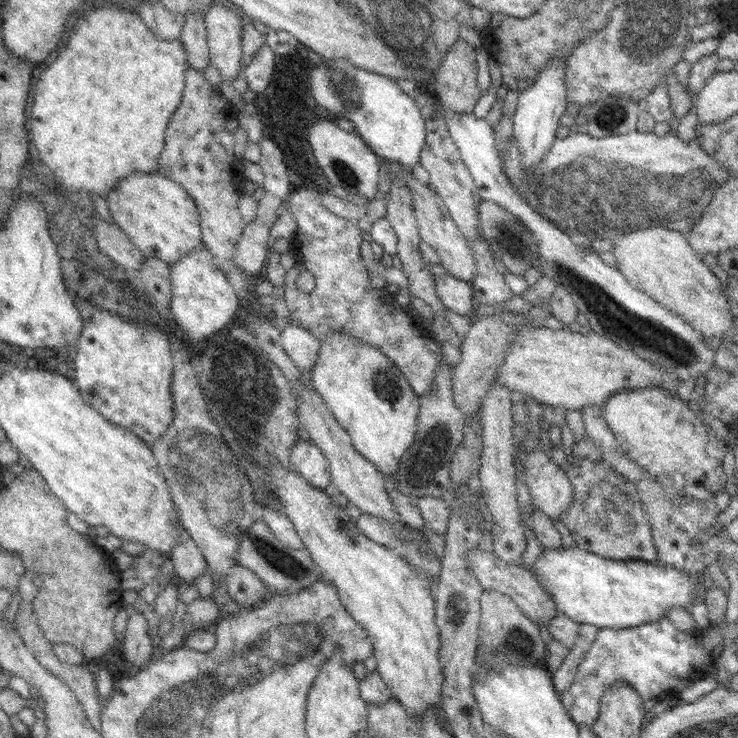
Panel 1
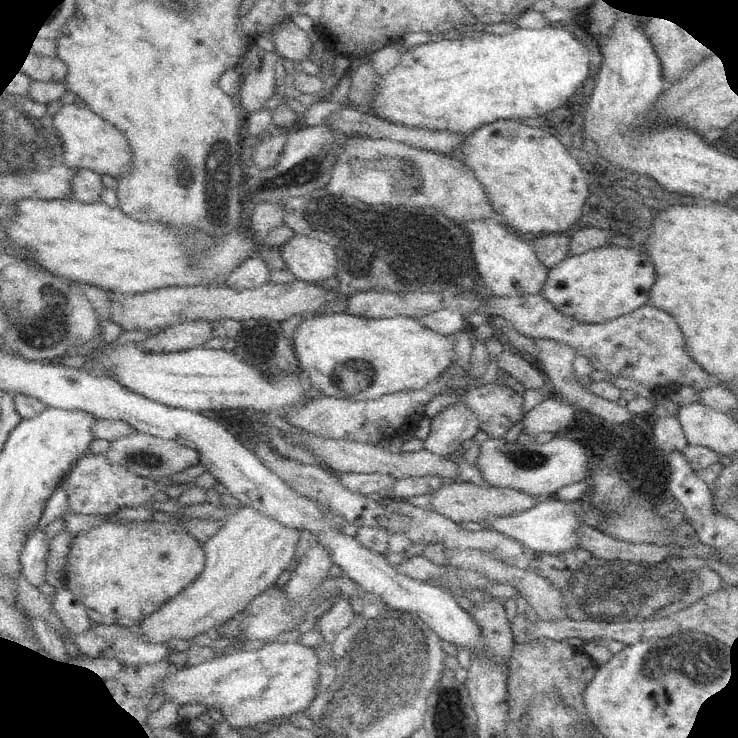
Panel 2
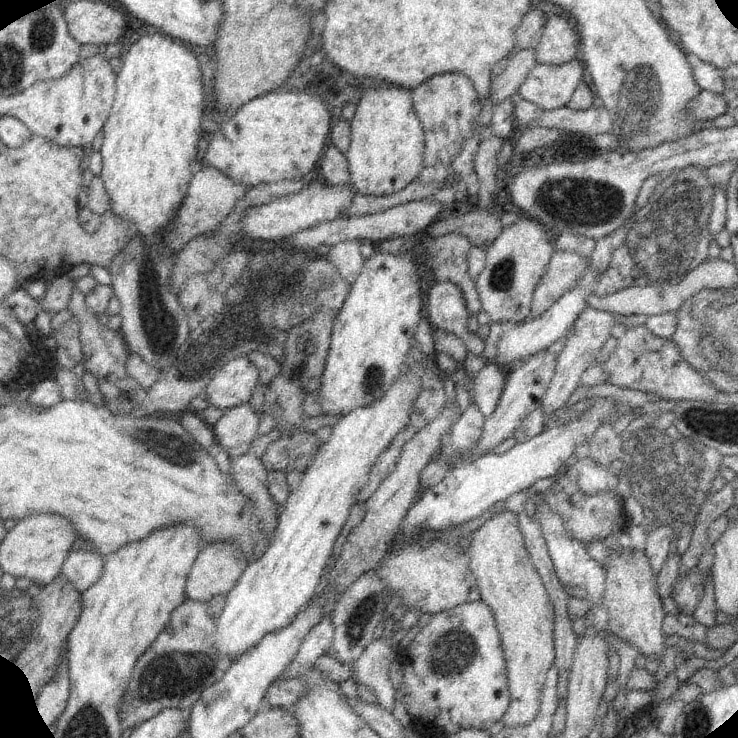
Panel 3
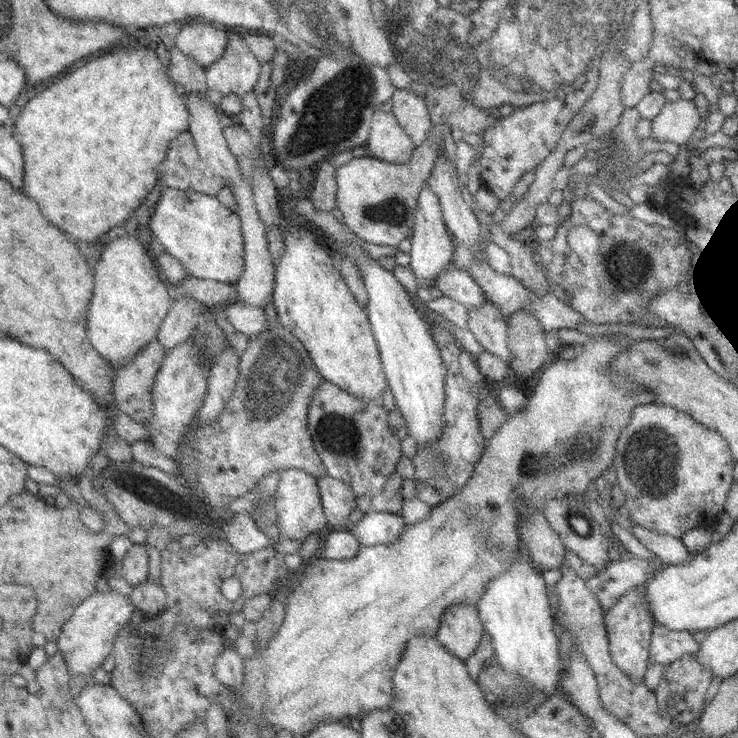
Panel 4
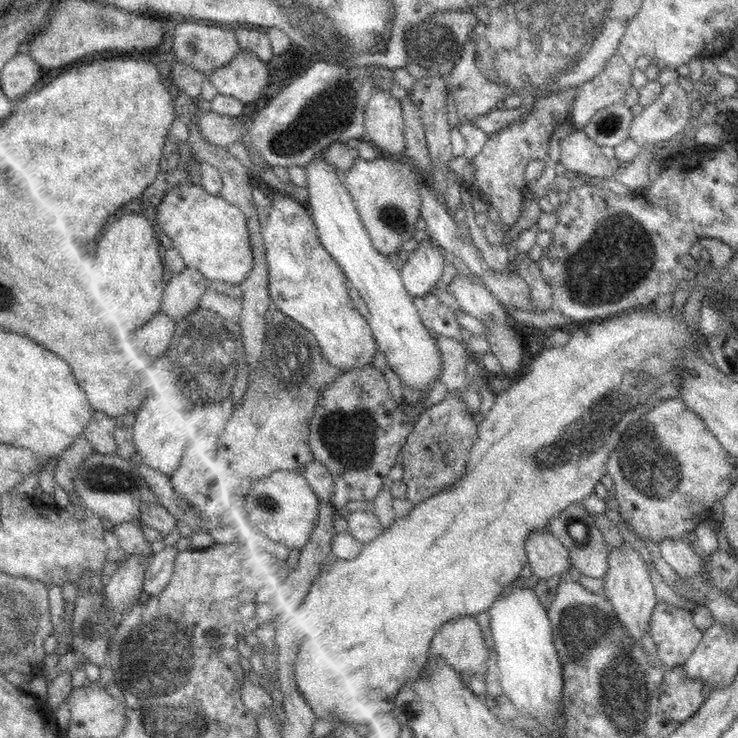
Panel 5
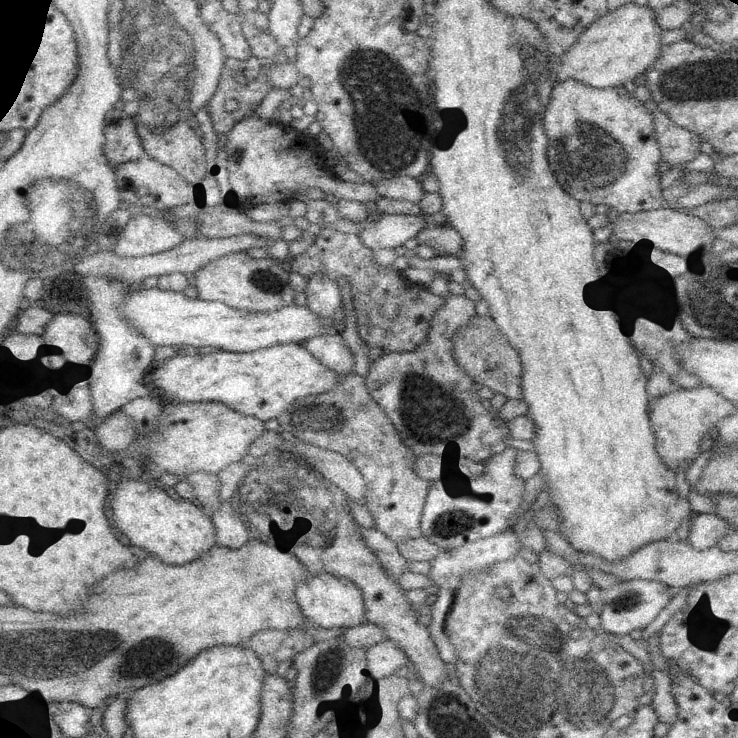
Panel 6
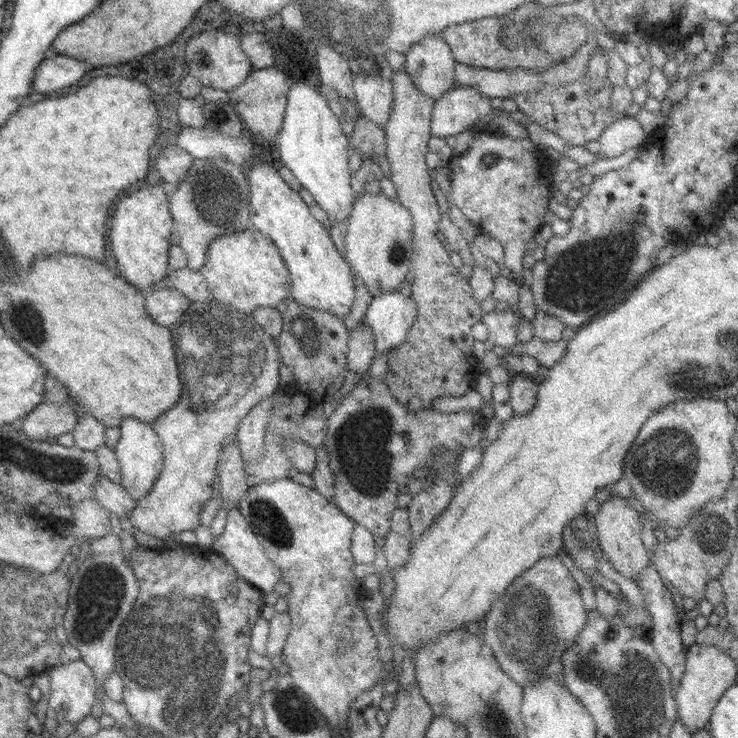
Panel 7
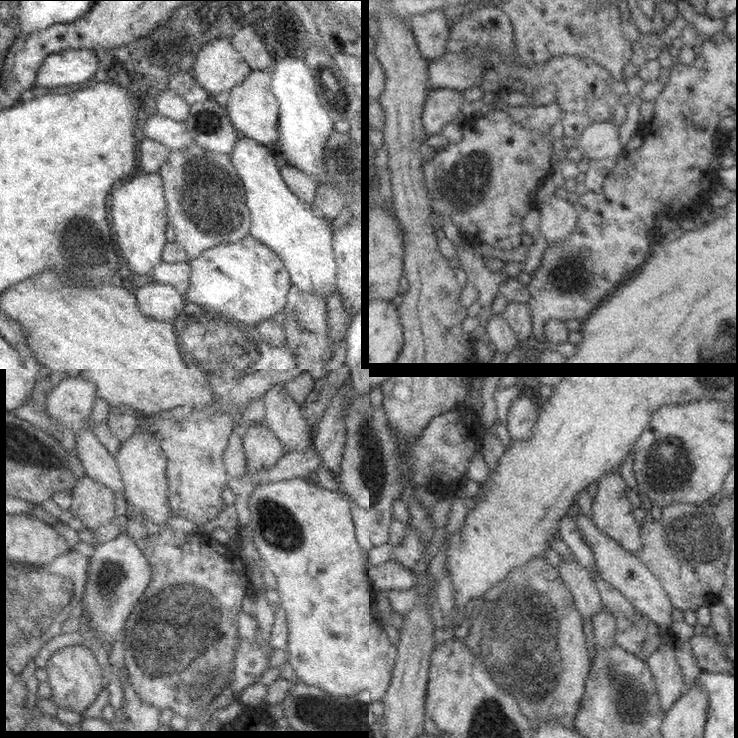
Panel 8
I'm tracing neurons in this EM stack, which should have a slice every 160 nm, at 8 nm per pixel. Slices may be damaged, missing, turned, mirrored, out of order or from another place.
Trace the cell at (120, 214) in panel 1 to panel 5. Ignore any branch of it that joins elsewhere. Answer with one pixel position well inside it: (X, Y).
(215, 236)

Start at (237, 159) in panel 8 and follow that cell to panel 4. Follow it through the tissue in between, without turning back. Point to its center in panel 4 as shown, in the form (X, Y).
(312, 300)

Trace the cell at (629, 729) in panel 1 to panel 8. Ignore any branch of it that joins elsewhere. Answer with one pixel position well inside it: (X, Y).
(612, 513)

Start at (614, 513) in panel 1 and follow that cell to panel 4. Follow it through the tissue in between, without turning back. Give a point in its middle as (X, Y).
(670, 550)

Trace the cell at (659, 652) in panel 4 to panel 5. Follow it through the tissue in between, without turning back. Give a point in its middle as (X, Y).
(673, 629)

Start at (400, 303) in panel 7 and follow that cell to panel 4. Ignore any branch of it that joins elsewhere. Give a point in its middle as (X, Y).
(433, 246)

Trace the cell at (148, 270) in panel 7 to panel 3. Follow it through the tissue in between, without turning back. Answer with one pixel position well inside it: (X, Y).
(279, 138)

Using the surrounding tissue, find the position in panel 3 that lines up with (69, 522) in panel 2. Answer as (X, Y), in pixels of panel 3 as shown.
(394, 705)

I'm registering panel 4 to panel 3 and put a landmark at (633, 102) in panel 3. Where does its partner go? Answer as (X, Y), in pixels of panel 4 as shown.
(290, 2)

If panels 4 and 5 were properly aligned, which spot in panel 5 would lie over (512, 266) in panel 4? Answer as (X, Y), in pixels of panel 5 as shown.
(509, 261)

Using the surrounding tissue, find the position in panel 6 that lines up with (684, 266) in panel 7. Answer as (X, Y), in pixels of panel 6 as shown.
(424, 42)

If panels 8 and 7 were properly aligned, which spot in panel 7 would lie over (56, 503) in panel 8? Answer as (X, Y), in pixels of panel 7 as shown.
(51, 510)

